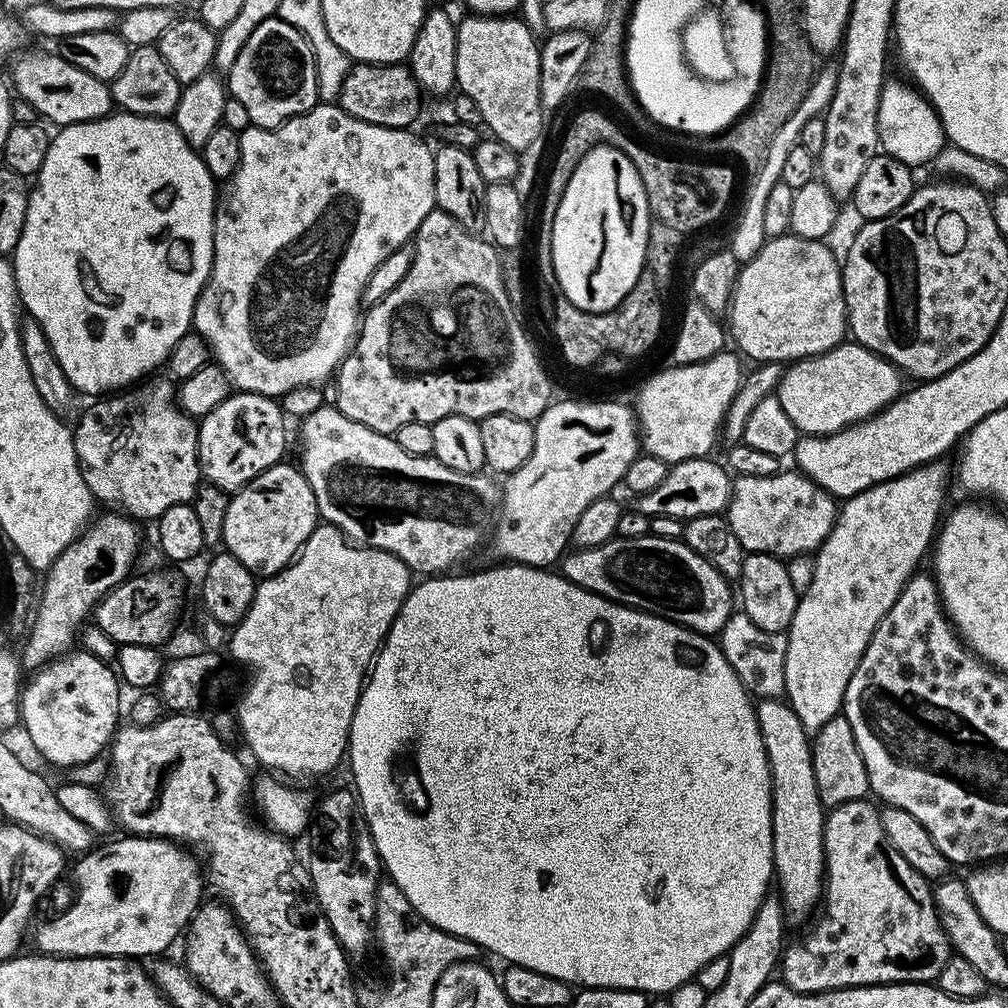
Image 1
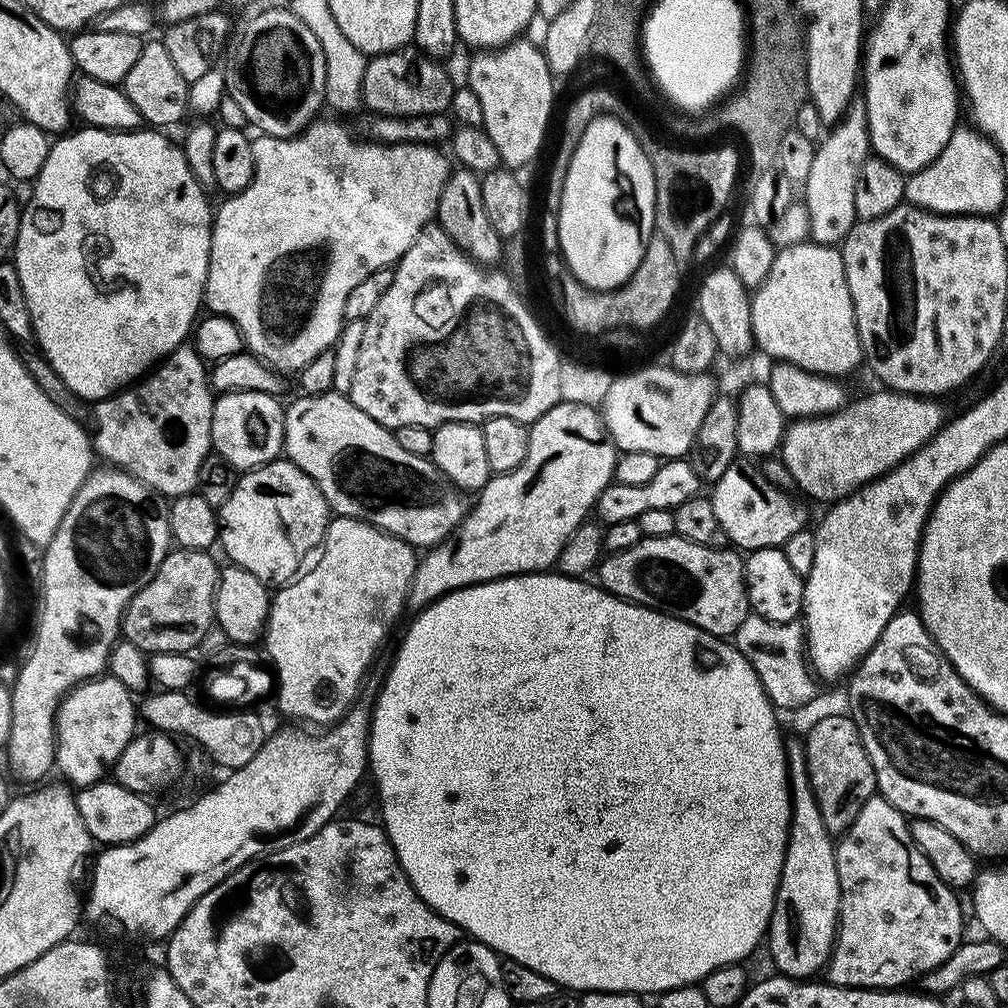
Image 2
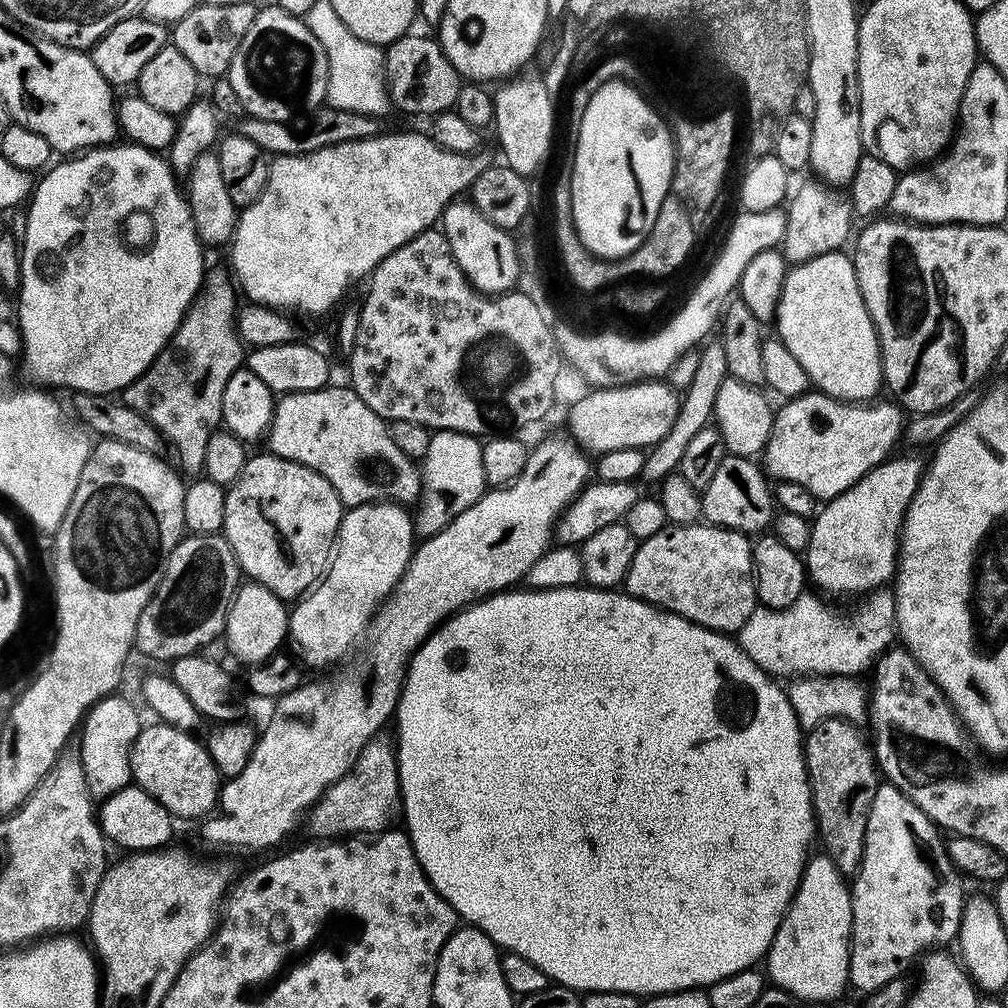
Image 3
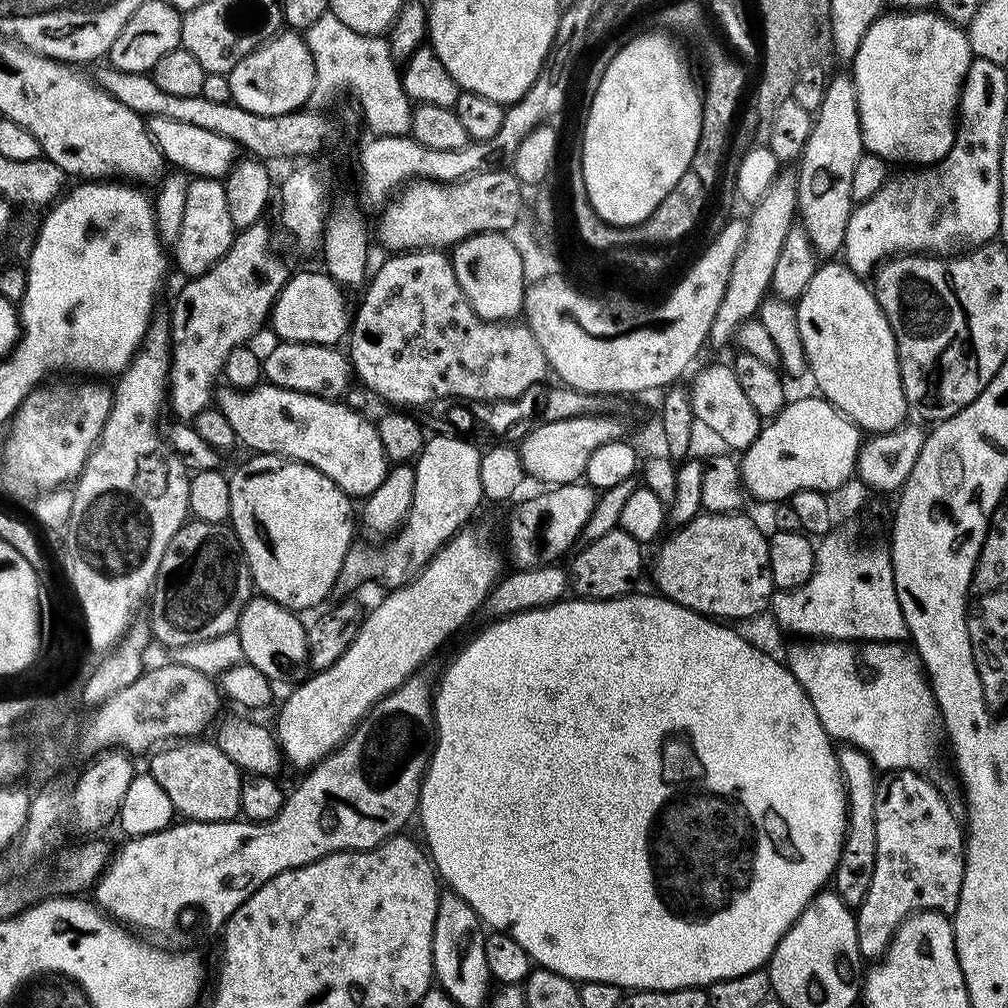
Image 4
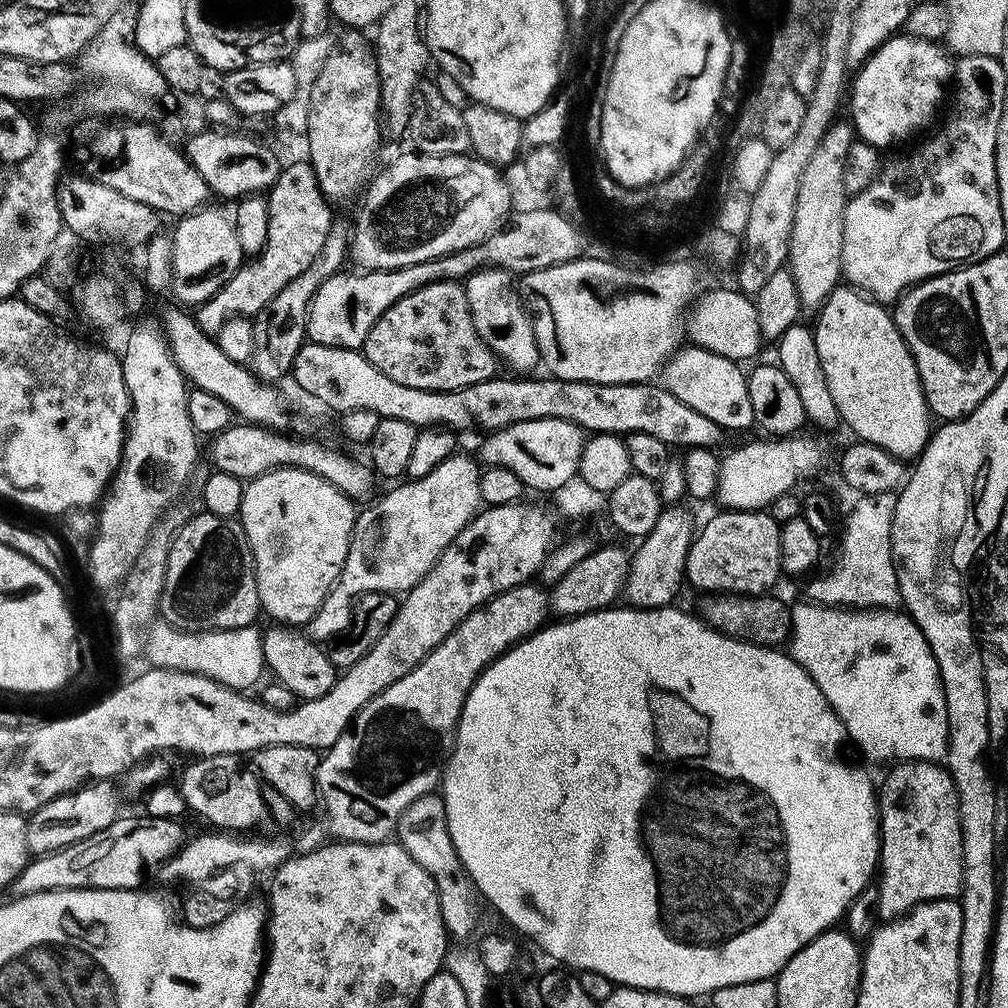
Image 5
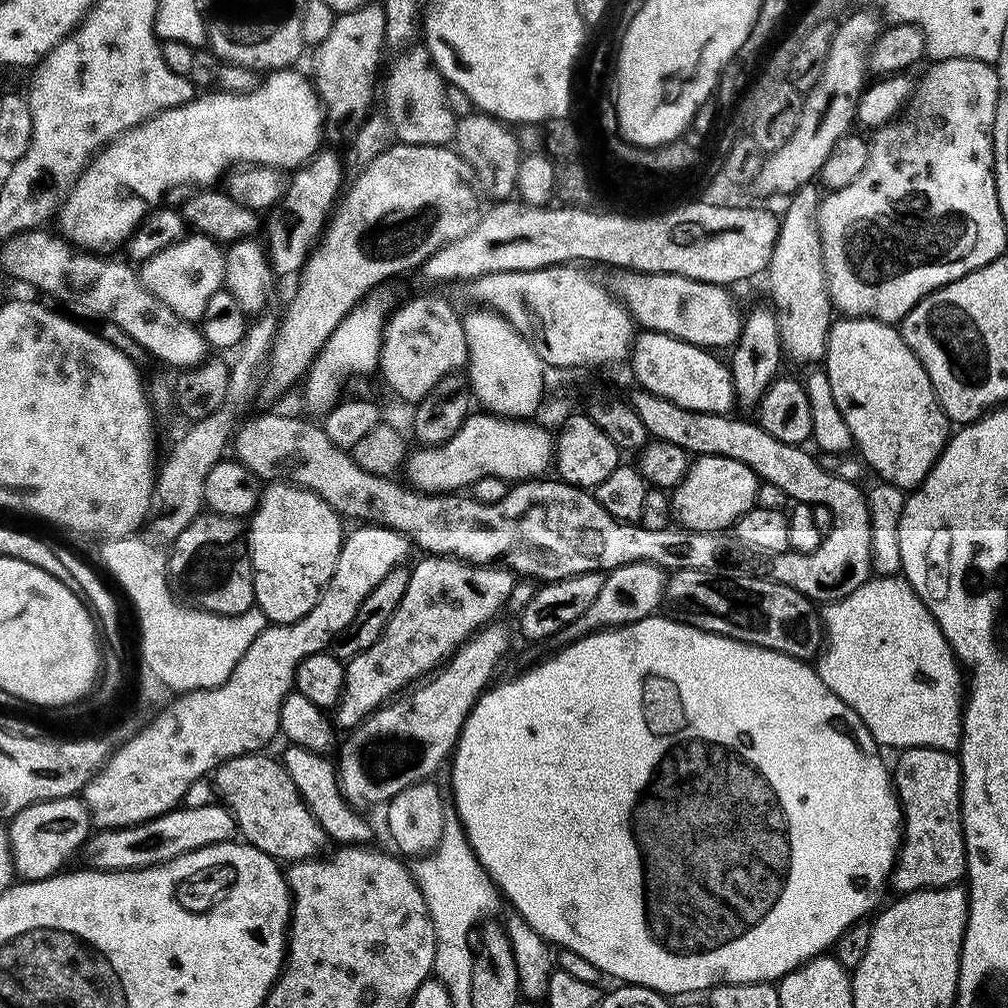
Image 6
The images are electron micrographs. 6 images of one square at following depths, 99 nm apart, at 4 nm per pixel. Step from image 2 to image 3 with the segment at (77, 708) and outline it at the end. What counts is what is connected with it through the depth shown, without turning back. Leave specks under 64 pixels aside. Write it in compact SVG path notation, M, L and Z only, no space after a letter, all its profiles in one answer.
M109 694L103 700L97 700L88 709L82 721L82 731L79 733L85 782L91 795L96 798L112 796L115 792L122 791L132 780L131 748L142 729L142 721L140 722L135 706L120 695Z

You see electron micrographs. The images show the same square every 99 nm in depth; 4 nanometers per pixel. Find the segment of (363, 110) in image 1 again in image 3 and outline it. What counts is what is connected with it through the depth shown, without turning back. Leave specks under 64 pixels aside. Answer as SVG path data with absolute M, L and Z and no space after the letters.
M412 35L399 36L387 45L384 53L384 78L391 103L412 116L427 118L435 118L439 112L453 111L462 83L461 73L456 71L450 58L446 58L439 39Z

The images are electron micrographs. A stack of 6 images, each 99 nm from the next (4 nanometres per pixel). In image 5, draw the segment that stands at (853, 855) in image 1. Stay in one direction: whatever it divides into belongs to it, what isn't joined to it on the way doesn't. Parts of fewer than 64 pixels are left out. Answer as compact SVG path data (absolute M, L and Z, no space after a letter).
M905 760L888 772L884 785L878 788L878 819L880 821L880 858L878 887L879 919L887 922L932 900L950 900L964 890L964 831L960 825L960 796L952 773L943 763L931 760Z

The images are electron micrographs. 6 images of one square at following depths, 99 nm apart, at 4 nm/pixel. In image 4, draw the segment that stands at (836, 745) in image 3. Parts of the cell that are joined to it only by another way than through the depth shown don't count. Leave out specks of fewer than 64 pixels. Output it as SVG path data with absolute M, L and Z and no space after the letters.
M843 745L837 751L837 756L840 772L844 778L845 792L848 795L848 826L843 852L833 876L834 890L848 908L855 910L866 898L877 856L876 785L878 774L875 764L859 748Z

